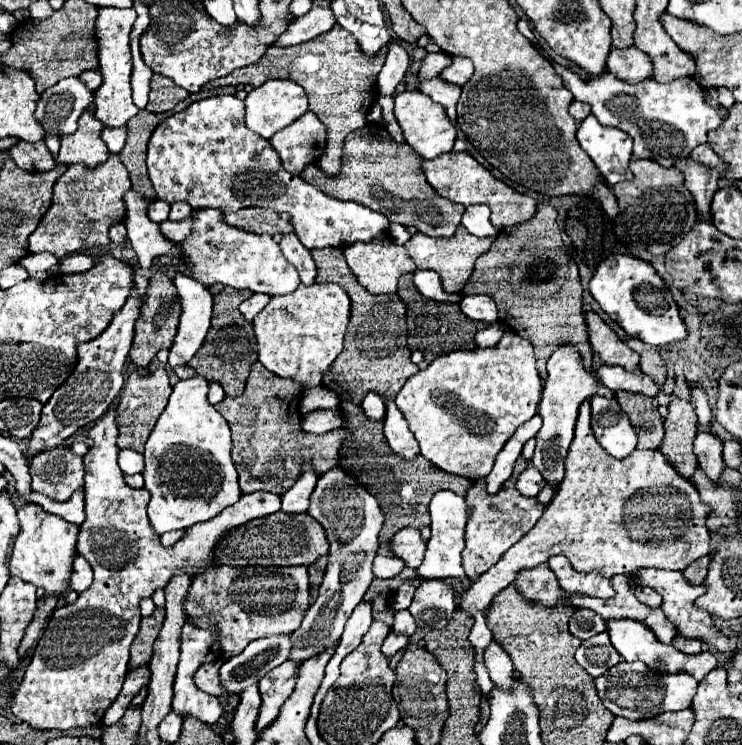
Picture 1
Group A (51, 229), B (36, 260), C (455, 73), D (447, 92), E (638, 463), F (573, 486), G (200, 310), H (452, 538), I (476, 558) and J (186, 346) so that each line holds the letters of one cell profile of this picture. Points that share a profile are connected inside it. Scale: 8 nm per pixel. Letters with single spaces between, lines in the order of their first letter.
A
B
C
D
E F
G J
H
I

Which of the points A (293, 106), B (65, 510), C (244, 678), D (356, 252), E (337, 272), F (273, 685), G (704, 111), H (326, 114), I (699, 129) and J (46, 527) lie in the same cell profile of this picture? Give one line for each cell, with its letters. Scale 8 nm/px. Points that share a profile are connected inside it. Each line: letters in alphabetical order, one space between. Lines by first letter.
A
B
C
D
E
F
G I
H
J

